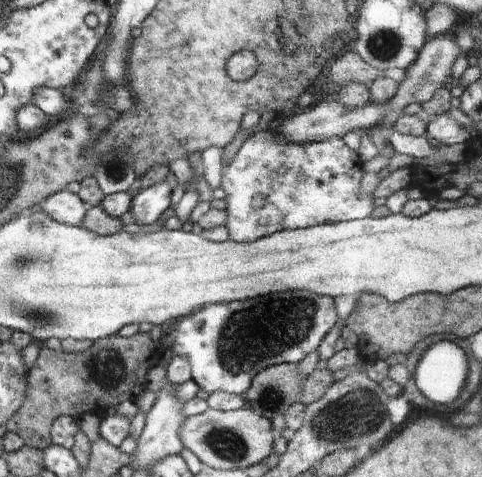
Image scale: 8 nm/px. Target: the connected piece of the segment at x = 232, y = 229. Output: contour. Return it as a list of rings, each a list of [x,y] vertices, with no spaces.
[[[283,116],[275,117],[267,129],[254,132],[244,141],[234,159],[223,166],[221,188],[226,192],[229,239],[235,242],[253,242],[282,230],[297,230],[320,224],[333,224],[370,216],[374,211],[374,196],[361,190],[363,161],[358,153],[346,146],[340,138],[318,140],[312,143],[289,142],[277,132]]]

